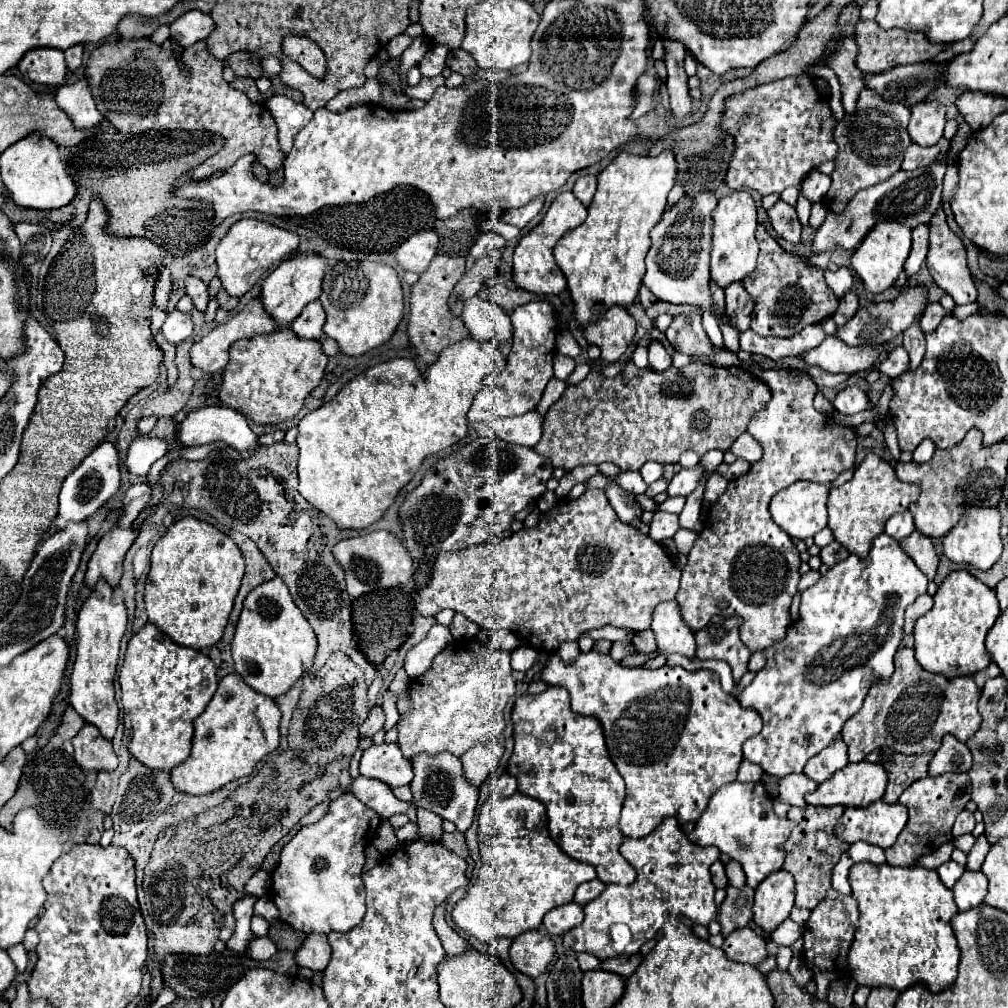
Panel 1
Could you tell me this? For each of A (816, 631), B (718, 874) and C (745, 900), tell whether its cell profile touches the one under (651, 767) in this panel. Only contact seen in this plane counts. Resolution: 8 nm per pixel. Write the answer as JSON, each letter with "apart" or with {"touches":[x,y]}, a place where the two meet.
{"A":{"touches":[726,693]},"B":"apart","C":"apart"}

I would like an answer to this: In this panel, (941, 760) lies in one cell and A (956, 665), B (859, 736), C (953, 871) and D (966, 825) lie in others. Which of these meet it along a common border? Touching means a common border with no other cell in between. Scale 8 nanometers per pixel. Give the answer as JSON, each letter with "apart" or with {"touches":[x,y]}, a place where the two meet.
{"A":"apart","B":{"touches":[950,734]},"C":"apart","D":"apart"}

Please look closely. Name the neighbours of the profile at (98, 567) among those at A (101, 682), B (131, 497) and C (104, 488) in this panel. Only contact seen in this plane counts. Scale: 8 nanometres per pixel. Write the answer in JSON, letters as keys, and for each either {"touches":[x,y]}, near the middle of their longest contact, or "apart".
{"A":{"touches":[105,581]},"B":{"touches":[124,524]},"C":"apart"}

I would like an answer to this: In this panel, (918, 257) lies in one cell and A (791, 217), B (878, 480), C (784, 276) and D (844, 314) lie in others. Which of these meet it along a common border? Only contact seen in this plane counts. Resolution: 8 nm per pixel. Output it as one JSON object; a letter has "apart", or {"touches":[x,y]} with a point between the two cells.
{"A":"apart","B":"apart","C":"apart","D":"apart"}

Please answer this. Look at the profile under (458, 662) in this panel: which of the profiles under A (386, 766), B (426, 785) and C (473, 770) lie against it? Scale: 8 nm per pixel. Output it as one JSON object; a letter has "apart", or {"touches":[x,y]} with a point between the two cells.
{"A":{"touches":[401,750]},"B":{"touches":[435,753]},"C":{"touches":[482,741]}}

